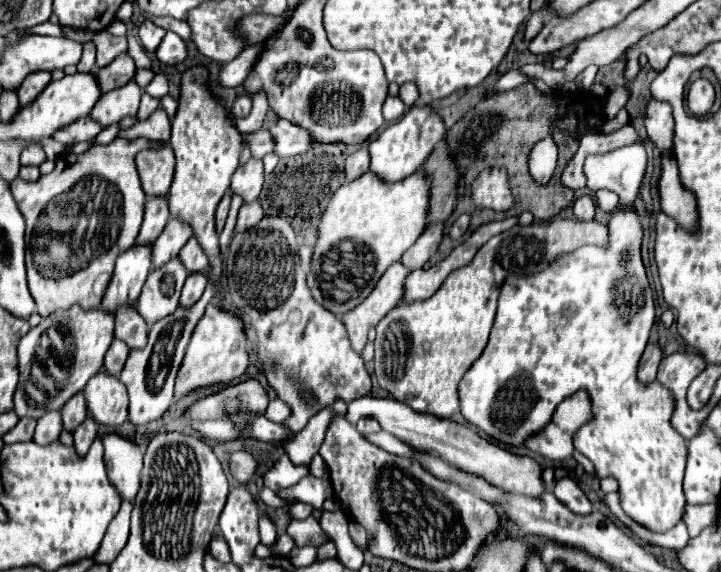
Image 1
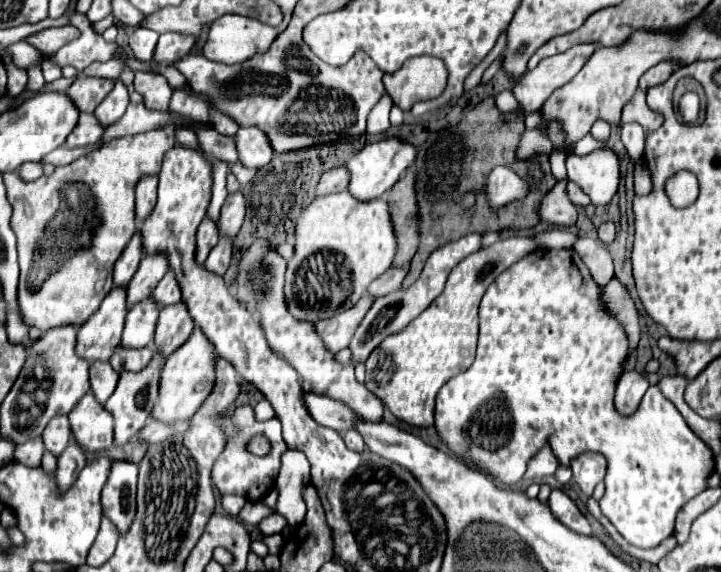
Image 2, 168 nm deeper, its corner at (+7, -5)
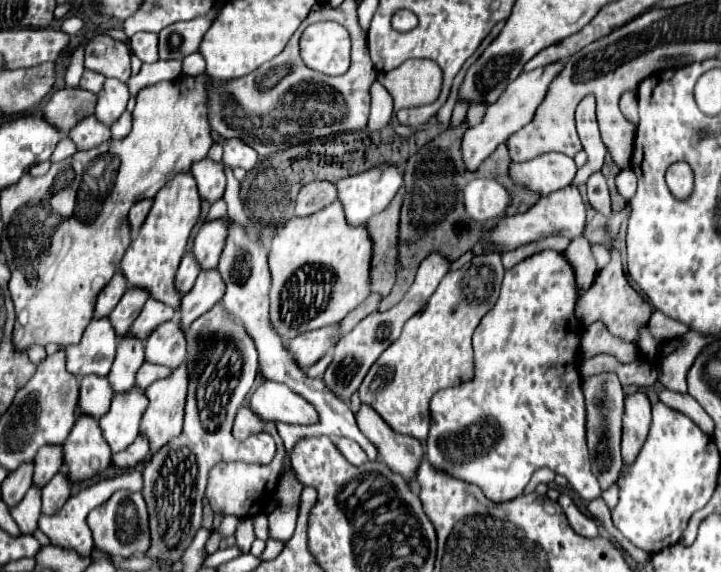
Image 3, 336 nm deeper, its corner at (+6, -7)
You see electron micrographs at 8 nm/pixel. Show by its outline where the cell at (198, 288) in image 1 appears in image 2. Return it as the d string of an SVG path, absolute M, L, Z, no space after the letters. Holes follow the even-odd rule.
M185 303L169 305L159 311L159 321L155 329L155 347L163 357L169 357L179 349L193 333L193 321L185 309Z

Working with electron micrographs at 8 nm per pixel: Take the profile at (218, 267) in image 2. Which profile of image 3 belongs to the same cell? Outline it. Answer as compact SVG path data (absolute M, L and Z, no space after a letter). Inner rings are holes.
M206 269L198 275L194 287L182 297L180 321L186 329L198 315L204 315L210 307L214 307L224 295L224 281L218 269Z

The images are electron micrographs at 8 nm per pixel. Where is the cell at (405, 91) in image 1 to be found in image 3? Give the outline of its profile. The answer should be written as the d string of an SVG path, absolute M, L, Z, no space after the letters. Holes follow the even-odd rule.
M408 59L402 67L378 75L394 97L394 111L434 103L442 89L442 69L430 59Z

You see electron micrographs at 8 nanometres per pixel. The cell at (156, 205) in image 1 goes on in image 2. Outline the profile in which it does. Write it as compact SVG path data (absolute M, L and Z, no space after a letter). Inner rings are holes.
M135 233L135 237L129 241L129 245L125 247L125 251L121 253L121 257L115 263L113 287L125 287L131 281L131 277L135 275L141 259L143 259L141 237L139 237L139 233Z

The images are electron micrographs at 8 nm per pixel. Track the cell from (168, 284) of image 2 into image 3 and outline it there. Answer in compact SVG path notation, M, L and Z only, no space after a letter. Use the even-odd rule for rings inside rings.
M148 299L130 331L132 331L132 335L136 335L140 339L146 339L156 329L156 325L160 325L164 321L170 321L174 317L176 317L176 311L170 305L166 305L162 301L156 301L156 299Z

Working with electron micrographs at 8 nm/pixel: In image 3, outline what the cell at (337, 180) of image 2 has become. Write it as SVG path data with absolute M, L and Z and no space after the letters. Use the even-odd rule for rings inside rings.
M312 181L308 185L304 185L298 193L298 201L296 201L296 215L298 217L306 217L312 215L314 211L320 211L322 207L326 207L326 203L332 203L338 197L336 185L330 181Z

